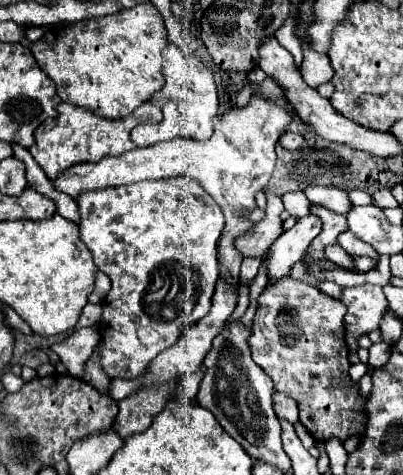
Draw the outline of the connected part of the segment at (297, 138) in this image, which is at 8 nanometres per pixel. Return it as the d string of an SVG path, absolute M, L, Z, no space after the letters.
M283 133L283 137L279 141L285 149L299 149L299 145L303 143L303 137L297 133Z

